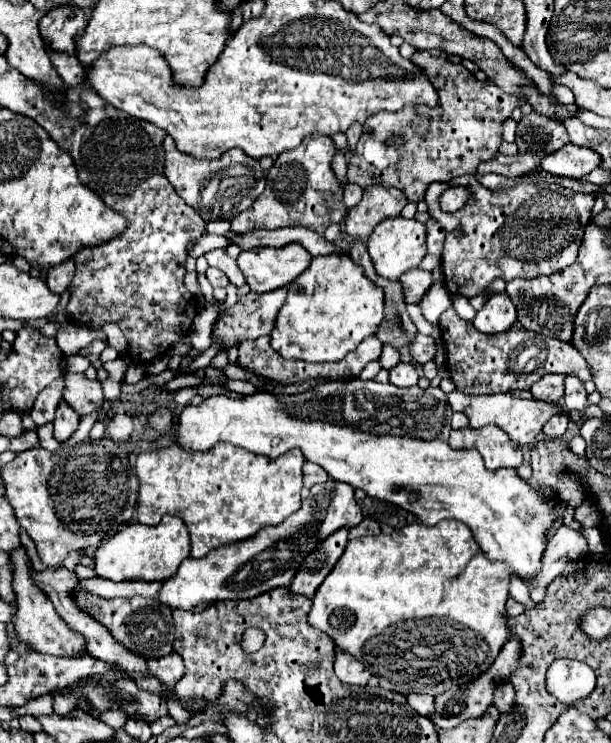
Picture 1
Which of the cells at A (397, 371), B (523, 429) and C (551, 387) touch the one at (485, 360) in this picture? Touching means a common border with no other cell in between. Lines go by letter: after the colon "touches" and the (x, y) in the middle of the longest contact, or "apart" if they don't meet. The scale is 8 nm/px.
A: apart
B: touches (481, 394)
C: touches (554, 373)

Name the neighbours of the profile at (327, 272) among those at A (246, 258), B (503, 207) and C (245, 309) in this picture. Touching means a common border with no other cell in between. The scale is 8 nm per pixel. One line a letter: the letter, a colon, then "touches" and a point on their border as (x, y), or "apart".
A: touches (302, 272)
B: apart
C: touches (278, 310)

